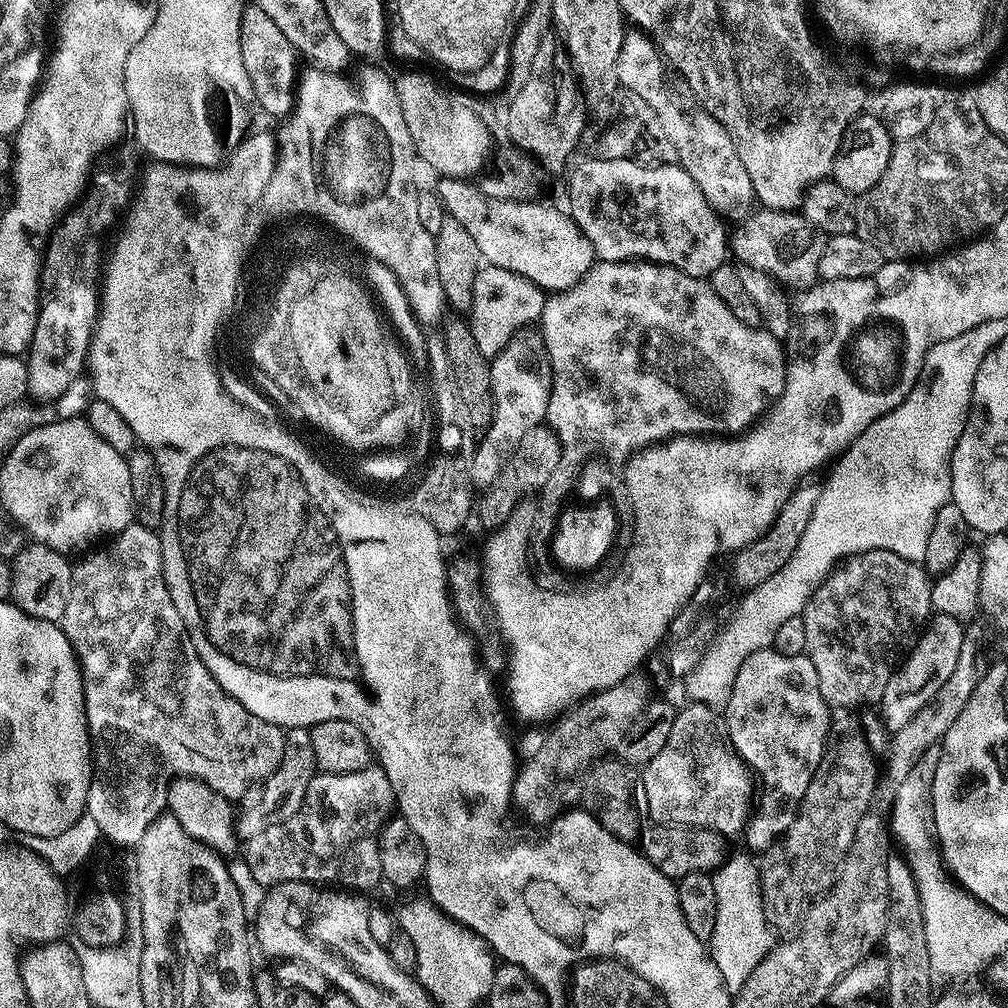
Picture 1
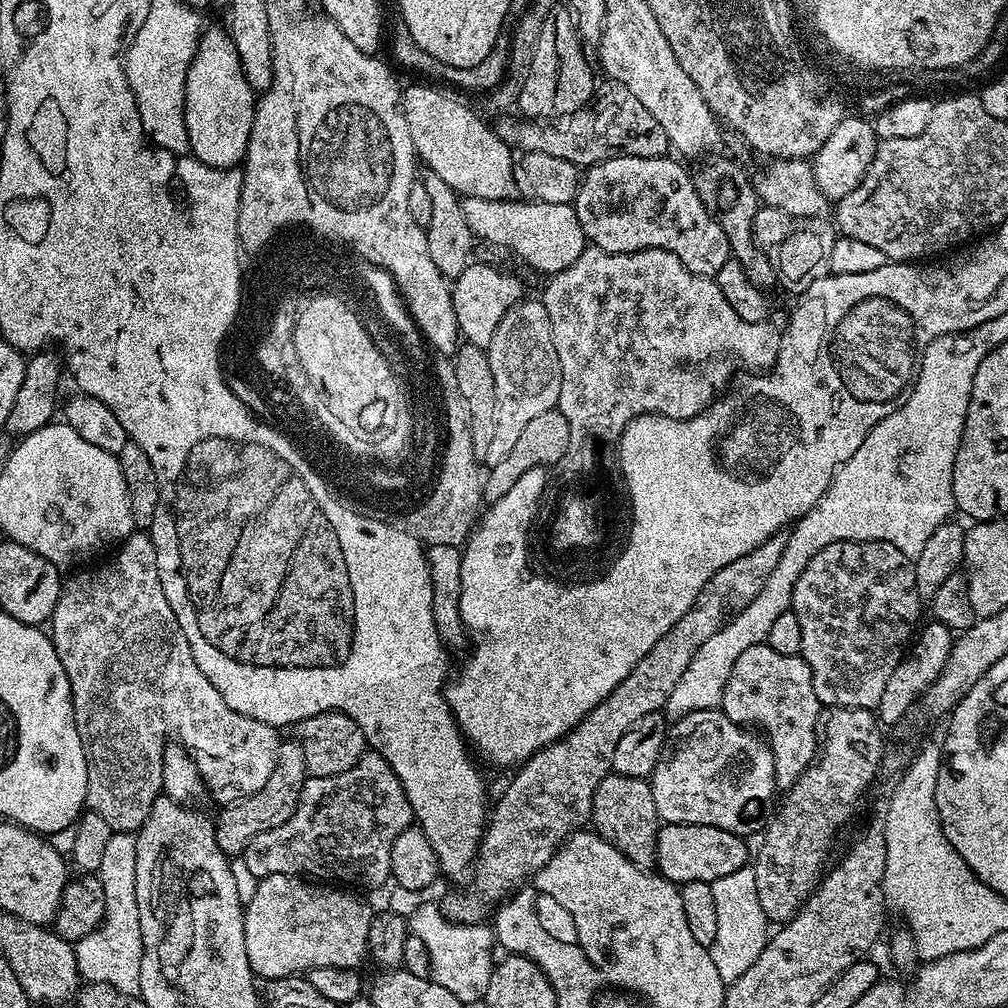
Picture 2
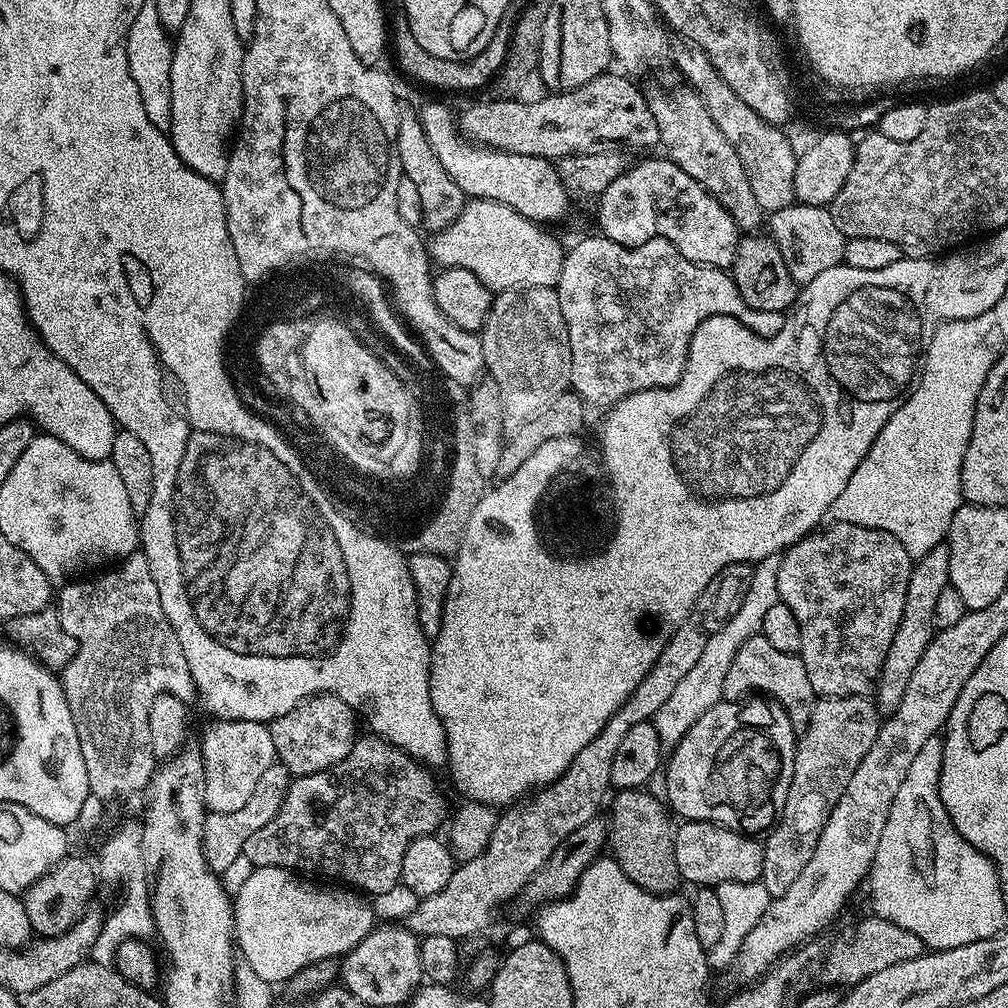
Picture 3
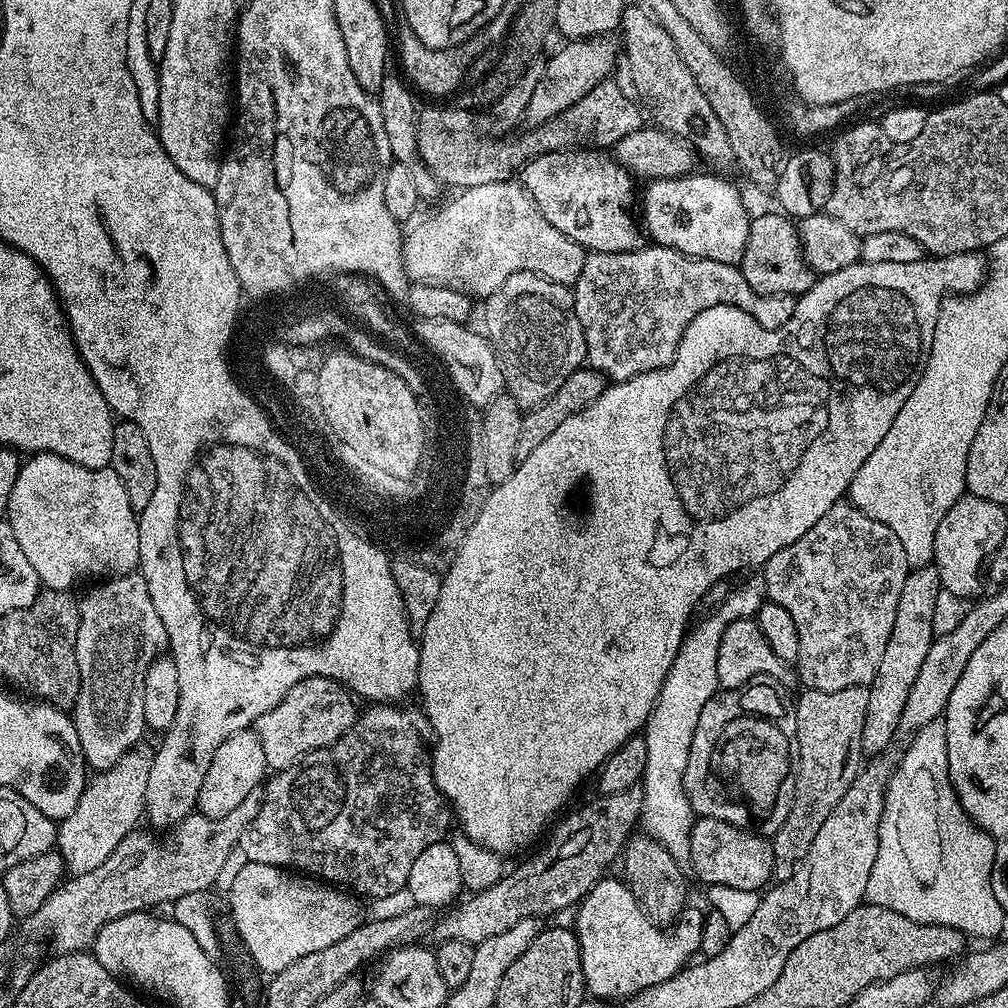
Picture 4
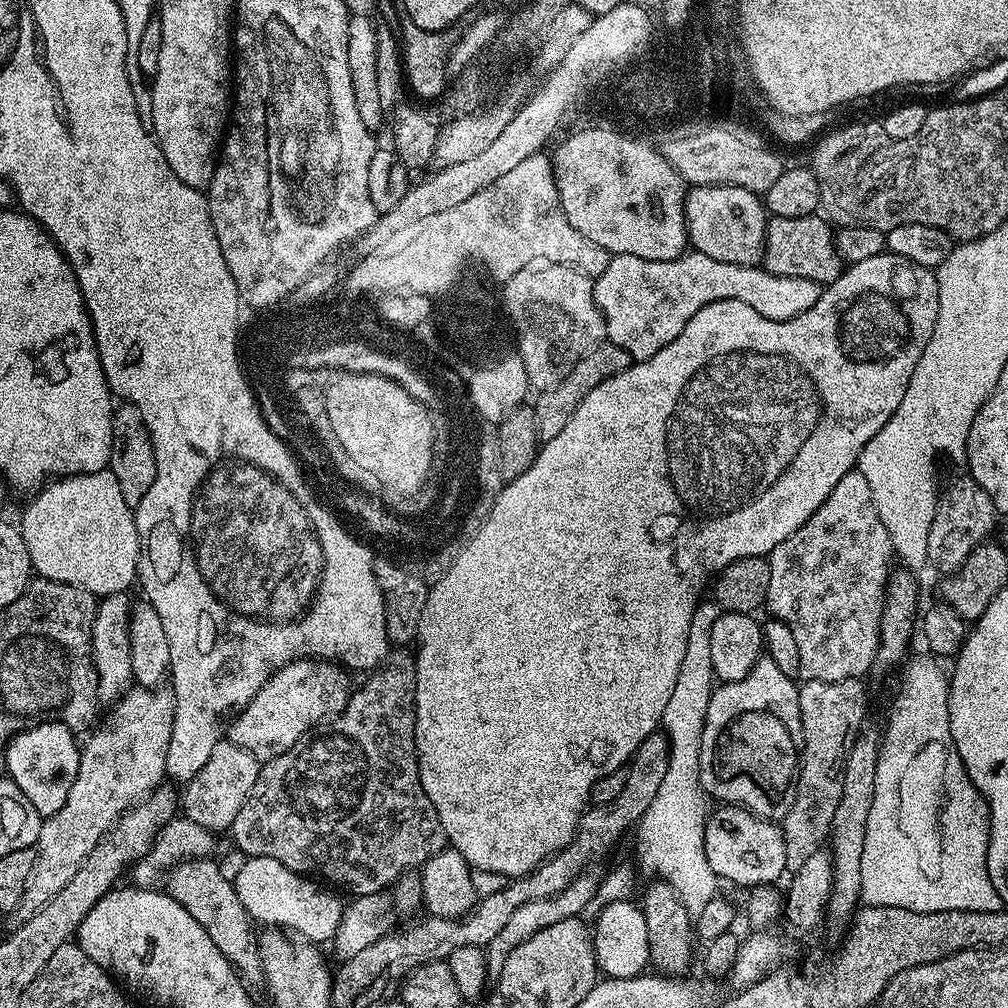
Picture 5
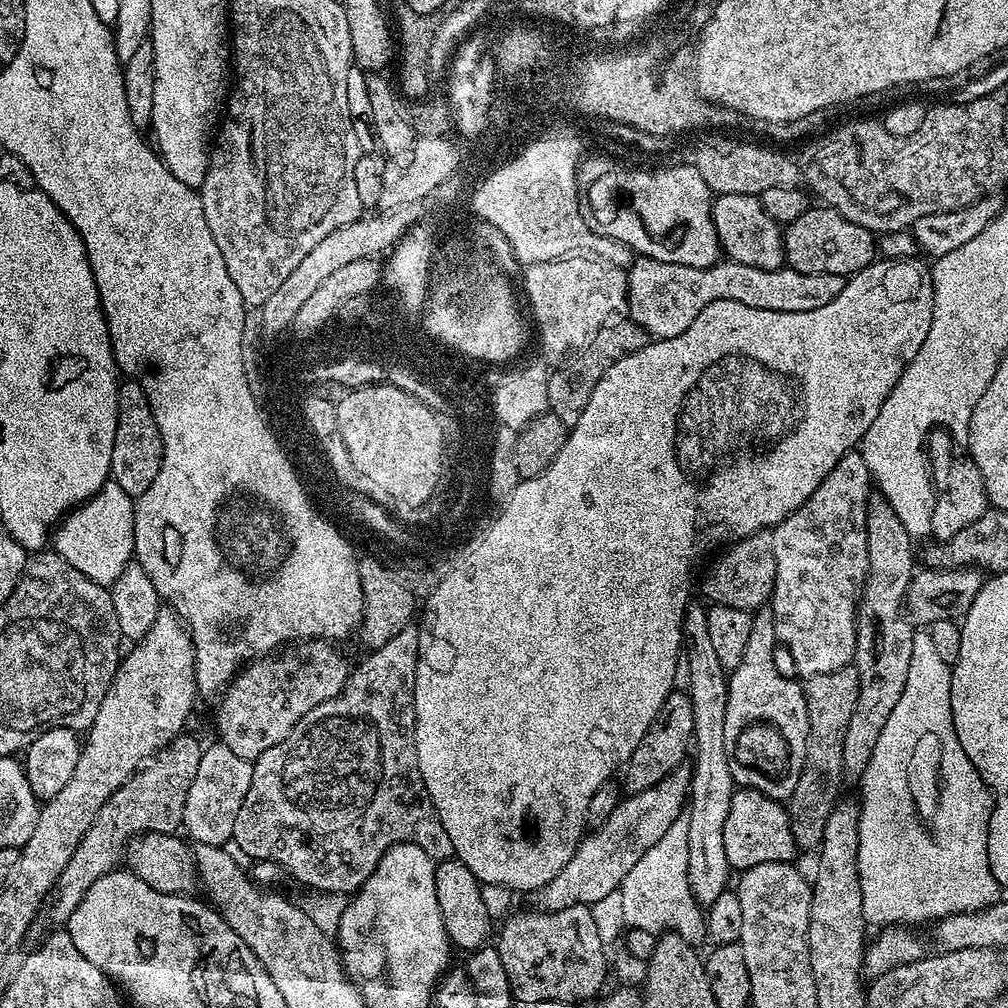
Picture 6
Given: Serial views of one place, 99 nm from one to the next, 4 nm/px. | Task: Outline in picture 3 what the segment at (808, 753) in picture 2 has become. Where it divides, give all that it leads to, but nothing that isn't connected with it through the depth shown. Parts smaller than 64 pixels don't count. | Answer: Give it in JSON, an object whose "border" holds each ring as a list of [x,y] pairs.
{"border":[[[762,635],[752,636],[742,642],[738,654],[734,654],[734,662],[730,662],[730,671],[726,674],[726,682],[722,682],[723,699],[745,699],[749,694],[763,694],[780,704],[790,718],[792,727],[800,730],[808,723],[812,708],[818,699],[815,690],[810,686],[810,678],[806,678],[806,666],[799,655],[782,653]]]}

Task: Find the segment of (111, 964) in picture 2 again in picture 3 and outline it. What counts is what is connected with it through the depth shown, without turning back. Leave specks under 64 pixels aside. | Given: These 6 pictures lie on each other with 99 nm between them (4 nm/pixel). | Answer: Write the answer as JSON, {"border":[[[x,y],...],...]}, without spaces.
{"border":[[[128,820],[122,823],[102,844],[100,854],[96,857],[97,875],[101,881],[118,882],[124,890],[116,908],[108,916],[105,915],[95,944],[92,947],[91,959],[97,964],[113,963],[116,952],[122,942],[128,940],[148,940],[153,937],[155,924],[150,905],[150,886],[146,881],[147,872],[142,861],[142,830],[139,820]]]}

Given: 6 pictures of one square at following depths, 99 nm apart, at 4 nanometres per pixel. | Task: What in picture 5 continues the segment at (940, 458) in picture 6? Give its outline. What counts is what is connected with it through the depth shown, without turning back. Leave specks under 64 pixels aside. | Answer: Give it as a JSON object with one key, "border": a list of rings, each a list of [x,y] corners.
{"border":[[[961,474],[953,484],[943,485],[938,496],[934,522],[930,522],[930,539],[926,541],[928,547],[928,558],[931,567],[937,568],[940,574],[951,574],[960,569],[970,558],[970,554],[980,544],[989,539],[992,527],[996,524],[998,513],[994,502],[974,482],[971,476]]]}

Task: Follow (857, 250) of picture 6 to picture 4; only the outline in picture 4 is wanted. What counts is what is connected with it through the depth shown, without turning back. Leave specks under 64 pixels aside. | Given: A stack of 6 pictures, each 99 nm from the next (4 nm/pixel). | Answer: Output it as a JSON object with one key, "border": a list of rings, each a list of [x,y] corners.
{"border":[[[779,210],[752,216],[746,254],[742,254],[742,262],[738,267],[746,282],[750,282],[750,290],[754,290],[759,296],[799,298],[809,292],[818,279],[817,273],[804,260],[799,227]]]}

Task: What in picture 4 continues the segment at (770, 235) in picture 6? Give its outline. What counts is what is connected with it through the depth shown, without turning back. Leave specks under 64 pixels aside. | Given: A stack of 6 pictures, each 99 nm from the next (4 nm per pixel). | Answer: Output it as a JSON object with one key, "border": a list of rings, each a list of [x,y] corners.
{"border":[[[689,174],[670,178],[669,180],[654,180],[647,185],[642,192],[642,208],[644,204],[644,216],[642,212],[642,224],[653,236],[657,245],[665,248],[673,248],[687,256],[697,256],[699,260],[710,262],[726,262],[739,266],[742,262],[742,254],[746,254],[746,240],[750,234],[752,216],[740,197],[740,192],[728,180],[720,176],[696,176]]]}

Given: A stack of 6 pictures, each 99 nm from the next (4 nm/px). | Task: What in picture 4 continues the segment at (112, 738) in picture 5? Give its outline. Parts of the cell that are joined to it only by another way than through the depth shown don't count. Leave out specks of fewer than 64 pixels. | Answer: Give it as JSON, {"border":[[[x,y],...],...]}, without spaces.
{"border":[[[133,750],[120,757],[116,764],[104,771],[97,771],[84,785],[78,798],[78,806],[66,819],[59,821],[56,829],[55,851],[64,860],[65,869],[72,876],[81,876],[90,870],[98,870],[118,842],[137,827],[145,815],[146,782],[150,779],[151,755]]]}

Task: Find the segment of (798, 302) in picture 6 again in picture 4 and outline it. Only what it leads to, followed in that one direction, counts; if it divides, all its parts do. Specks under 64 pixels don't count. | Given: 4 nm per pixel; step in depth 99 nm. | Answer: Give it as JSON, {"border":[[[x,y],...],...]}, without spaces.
{"border":[[[641,246],[632,252],[591,253],[572,288],[572,305],[586,338],[587,363],[604,373],[609,381],[629,380],[643,372],[666,367],[678,350],[678,342],[682,342],[686,326],[690,326],[702,310],[710,310],[710,306],[738,306],[764,328],[780,328],[794,314],[797,297],[759,296],[750,290],[750,282],[746,282],[737,265],[699,260],[697,256],[687,256],[673,248],[651,247]]]}

